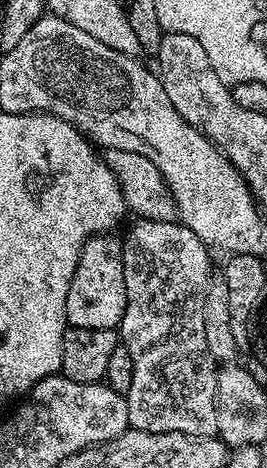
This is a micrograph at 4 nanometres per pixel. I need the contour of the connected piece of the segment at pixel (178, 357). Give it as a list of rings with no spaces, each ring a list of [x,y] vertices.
[[[140,218],[132,221],[131,231],[128,232],[127,238],[122,239],[123,243],[123,267],[125,268],[125,316],[121,324],[117,327],[121,344],[129,348],[129,356],[133,356],[133,384],[126,394],[127,411],[129,412],[129,426],[133,430],[144,430],[151,433],[187,433],[191,437],[209,437],[218,435],[217,428],[217,363],[212,358],[209,348],[205,344],[205,320],[203,319],[202,310],[205,309],[205,288],[207,282],[211,279],[213,267],[211,267],[211,258],[209,247],[198,239],[189,228],[174,222],[161,222],[159,220],[149,220]]]

